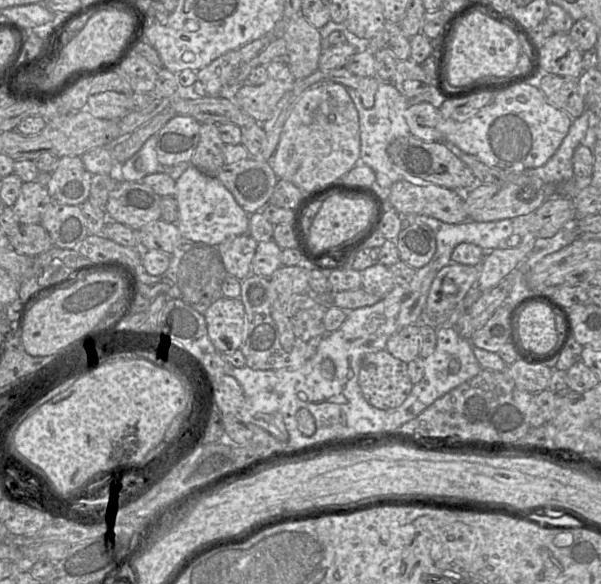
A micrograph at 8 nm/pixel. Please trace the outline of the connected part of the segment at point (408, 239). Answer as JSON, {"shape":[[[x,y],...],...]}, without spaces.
{"shape":[[[404,218],[403,228],[394,240],[400,261],[417,269],[426,267],[437,256],[437,241],[433,231],[426,225],[407,224]]]}

